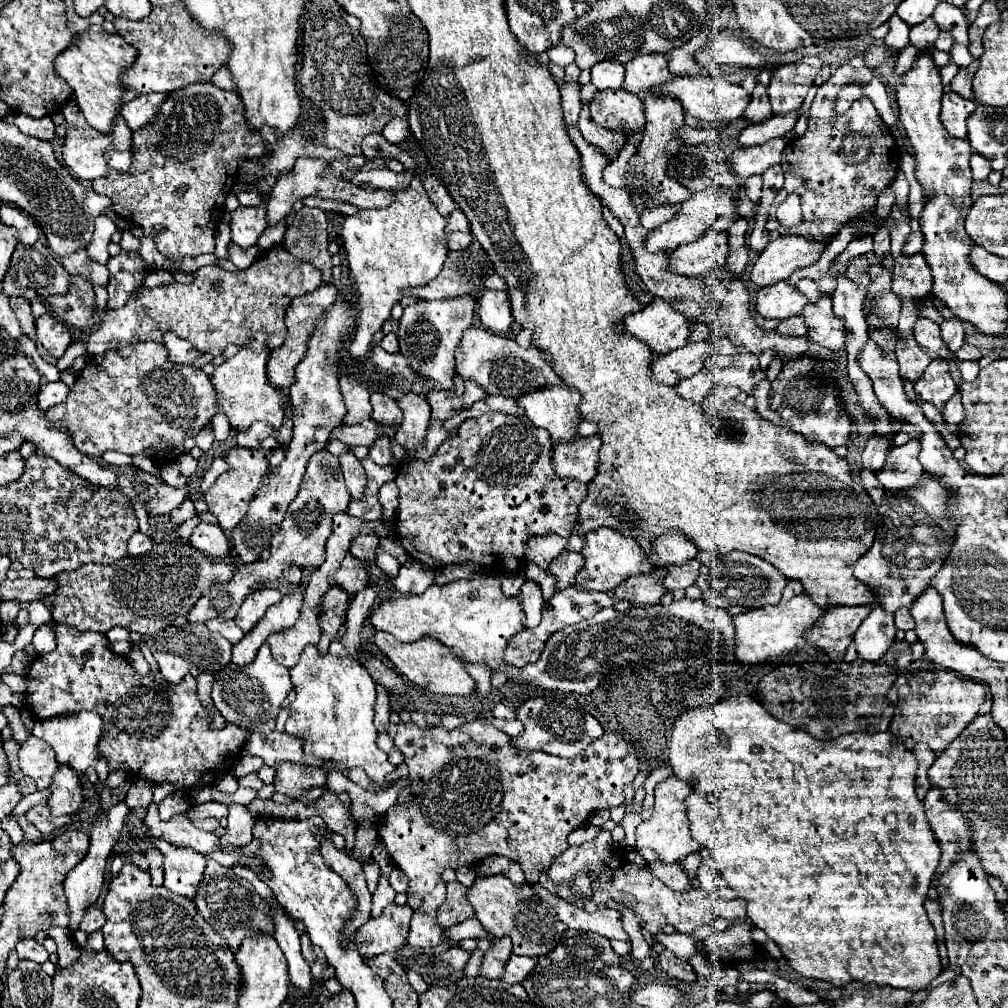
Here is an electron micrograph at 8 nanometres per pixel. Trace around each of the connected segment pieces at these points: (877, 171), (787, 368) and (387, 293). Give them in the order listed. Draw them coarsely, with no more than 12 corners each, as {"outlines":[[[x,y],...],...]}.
{"outlines":[[[862,56],[818,88],[806,134],[786,144],[782,194],[798,230],[872,212],[900,166],[870,98],[834,110],[874,72]],[[786,360],[770,406],[808,442],[848,444],[834,360]],[[418,178],[342,222],[356,310],[350,358],[448,256]]]}

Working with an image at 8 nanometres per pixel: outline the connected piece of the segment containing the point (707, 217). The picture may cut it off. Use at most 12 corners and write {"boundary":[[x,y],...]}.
{"boundary":[[730,190],[694,192],[652,230],[648,250],[674,250],[736,218]]}

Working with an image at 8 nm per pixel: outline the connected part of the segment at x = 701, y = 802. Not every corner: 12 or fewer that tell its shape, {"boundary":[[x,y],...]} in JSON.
{"boundary":[[686,710],[692,836],[796,972],[924,990],[940,848],[890,732]]}

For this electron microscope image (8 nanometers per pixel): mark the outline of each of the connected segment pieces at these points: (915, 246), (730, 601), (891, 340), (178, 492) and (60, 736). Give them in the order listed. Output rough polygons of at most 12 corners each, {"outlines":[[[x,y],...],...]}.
{"outlines":[[[924,206],[910,208],[912,234],[908,236],[904,252],[916,254],[924,246],[920,220]],[[702,552],[696,586],[732,618],[778,604],[786,578],[758,556]],[[870,328],[870,338],[886,352],[896,352],[900,332],[896,328]],[[146,474],[144,480],[156,490],[146,504],[148,514],[168,514],[192,492],[190,484],[174,488]],[[98,712],[52,720],[58,764],[78,774],[94,768],[108,778],[98,750],[104,720]]]}

